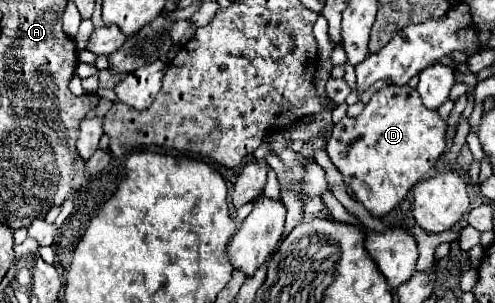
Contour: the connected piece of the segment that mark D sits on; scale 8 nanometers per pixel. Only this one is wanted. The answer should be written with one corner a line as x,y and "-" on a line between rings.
386,85
372,95
358,117
344,117
332,129
326,151
356,199
374,217
382,217
390,213
440,159
446,149
446,127
448,123
438,111
424,107
416,89
410,85

